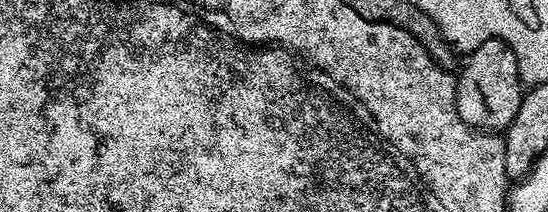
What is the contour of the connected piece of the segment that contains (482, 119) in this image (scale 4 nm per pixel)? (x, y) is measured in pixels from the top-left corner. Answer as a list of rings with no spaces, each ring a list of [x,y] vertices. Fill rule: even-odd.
[[[484,40],[480,48],[469,51],[466,67],[458,79],[458,111],[462,119],[475,130],[505,131],[512,124],[522,103],[524,83],[518,74],[518,61],[504,40]]]

